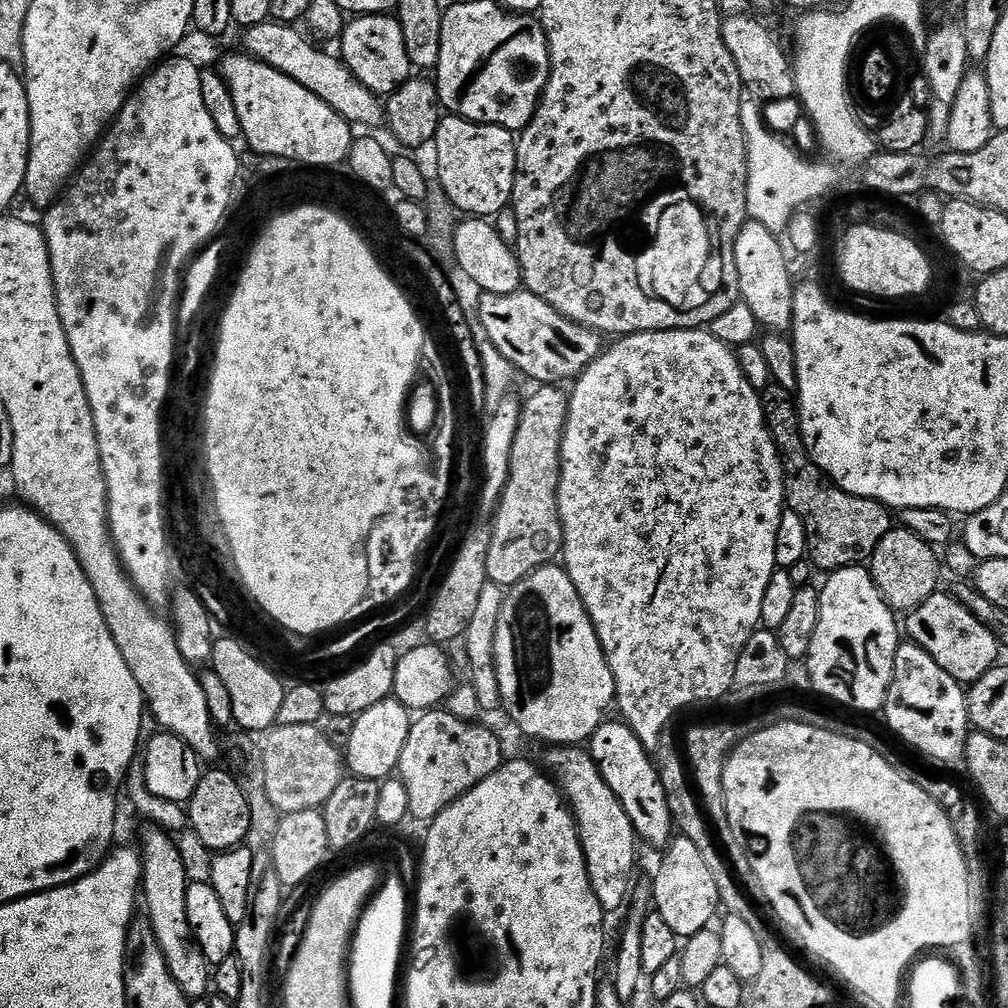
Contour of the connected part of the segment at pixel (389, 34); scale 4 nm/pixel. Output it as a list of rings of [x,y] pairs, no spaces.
[[[395,15],[357,16],[349,19],[338,37],[338,44],[339,55],[354,78],[358,78],[362,86],[381,98],[391,96],[394,90],[398,90],[398,86],[402,86],[413,75],[414,67],[406,54],[402,26]]]

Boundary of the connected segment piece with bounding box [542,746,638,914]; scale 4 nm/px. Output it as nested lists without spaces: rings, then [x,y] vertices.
[[[548,746],[543,750],[543,767],[556,781],[576,820],[590,886],[605,913],[612,914],[627,900],[629,903],[634,888],[632,871],[636,868],[636,844],[638,845],[634,826],[630,818],[626,818],[626,810],[614,790],[606,786],[591,752],[580,746]]]

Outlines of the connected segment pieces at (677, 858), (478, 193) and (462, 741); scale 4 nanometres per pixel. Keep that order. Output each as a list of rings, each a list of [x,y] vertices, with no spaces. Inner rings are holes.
[[[677,835],[663,849],[661,856],[664,856],[660,860],[661,868],[650,883],[650,900],[654,912],[662,916],[677,937],[687,938],[698,934],[698,930],[709,927],[717,919],[715,910],[720,905],[717,883],[701,851],[686,836]]]
[[[448,114],[441,119],[435,140],[440,175],[438,188],[446,192],[457,213],[472,218],[494,218],[509,207],[516,177],[517,141],[510,130]]]
[[[447,710],[425,711],[417,715],[412,722],[412,729],[406,738],[406,746],[402,746],[402,758],[398,769],[398,778],[406,788],[409,798],[411,819],[431,822],[442,810],[446,810],[462,794],[466,794],[478,782],[490,778],[494,770],[498,770],[506,753],[500,749],[501,737],[495,731],[484,727],[479,722],[460,721]]]

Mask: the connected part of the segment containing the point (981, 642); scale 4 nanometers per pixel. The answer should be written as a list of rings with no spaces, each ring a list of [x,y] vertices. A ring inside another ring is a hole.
[[[944,590],[936,591],[913,612],[907,613],[905,620],[908,621],[903,621],[902,628],[907,639],[930,654],[930,658],[950,674],[950,678],[971,686],[998,664],[1002,644],[996,633],[973,618],[949,593],[948,596]]]

